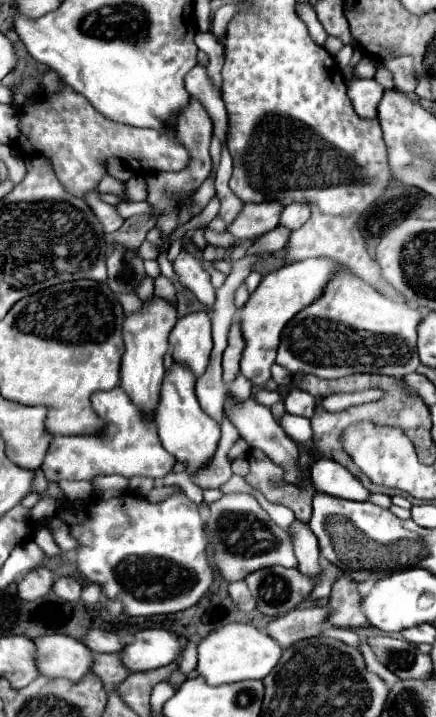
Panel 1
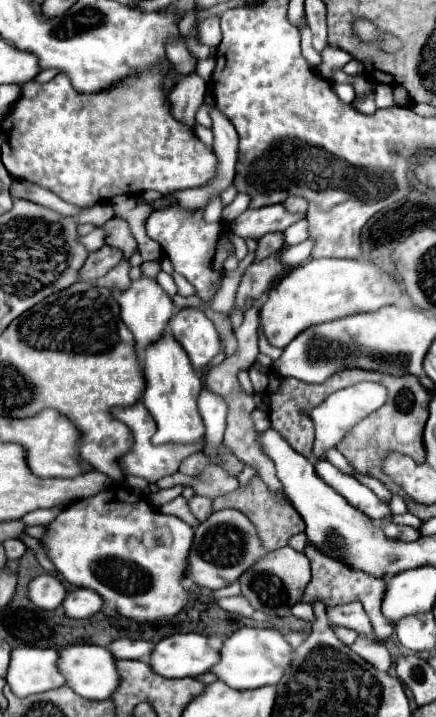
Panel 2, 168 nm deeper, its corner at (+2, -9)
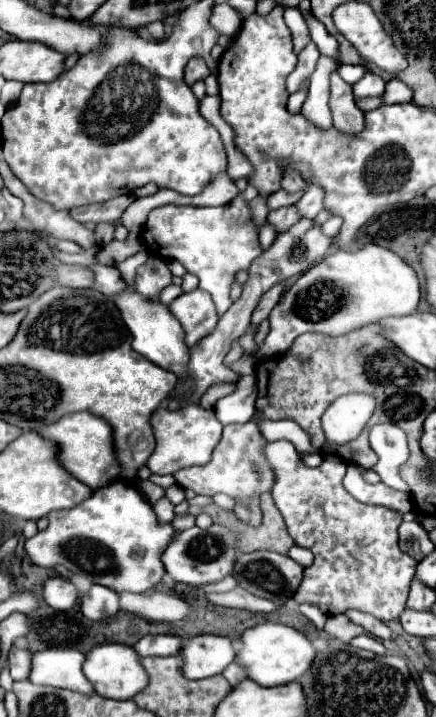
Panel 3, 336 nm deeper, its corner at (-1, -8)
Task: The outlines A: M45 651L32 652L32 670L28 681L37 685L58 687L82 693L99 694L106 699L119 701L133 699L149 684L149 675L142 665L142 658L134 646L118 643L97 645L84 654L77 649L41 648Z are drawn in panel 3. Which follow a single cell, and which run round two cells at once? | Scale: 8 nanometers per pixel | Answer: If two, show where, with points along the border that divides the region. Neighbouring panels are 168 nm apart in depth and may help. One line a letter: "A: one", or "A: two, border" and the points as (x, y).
A: two, border (86, 654), (81, 667), (96, 693)

